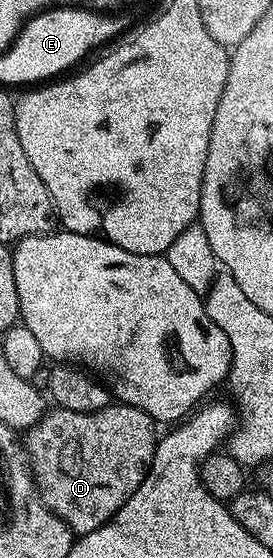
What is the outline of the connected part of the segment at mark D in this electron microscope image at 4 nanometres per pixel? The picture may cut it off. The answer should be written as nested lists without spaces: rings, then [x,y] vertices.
[[[118,402],[106,404],[101,410],[97,410],[96,412],[78,412],[77,410],[65,410],[64,408],[55,406],[44,412],[43,417],[32,428],[26,429],[22,441],[31,466],[31,475],[35,478],[35,483],[41,493],[43,505],[53,514],[57,514],[63,519],[71,527],[71,531],[76,537],[80,537],[89,534],[93,530],[97,530],[105,522],[109,522],[109,518],[113,518],[113,514],[117,514],[117,510],[121,510],[121,506],[125,506],[125,502],[129,502],[129,498],[133,498],[137,486],[141,486],[141,482],[145,482],[147,471],[153,462],[153,454],[155,453],[157,425],[154,420],[149,418],[149,414],[145,414],[128,404]]]

